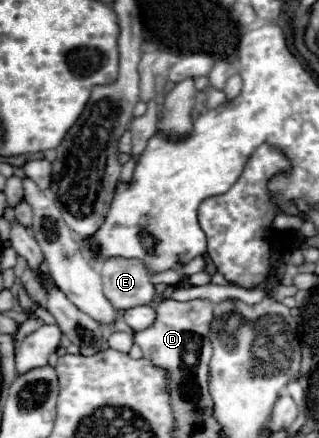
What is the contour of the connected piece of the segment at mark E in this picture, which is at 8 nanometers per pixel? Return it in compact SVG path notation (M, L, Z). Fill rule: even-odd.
M109 257L101 269L103 293L115 309L131 309L149 305L155 297L155 285L149 281L149 271L139 259Z

